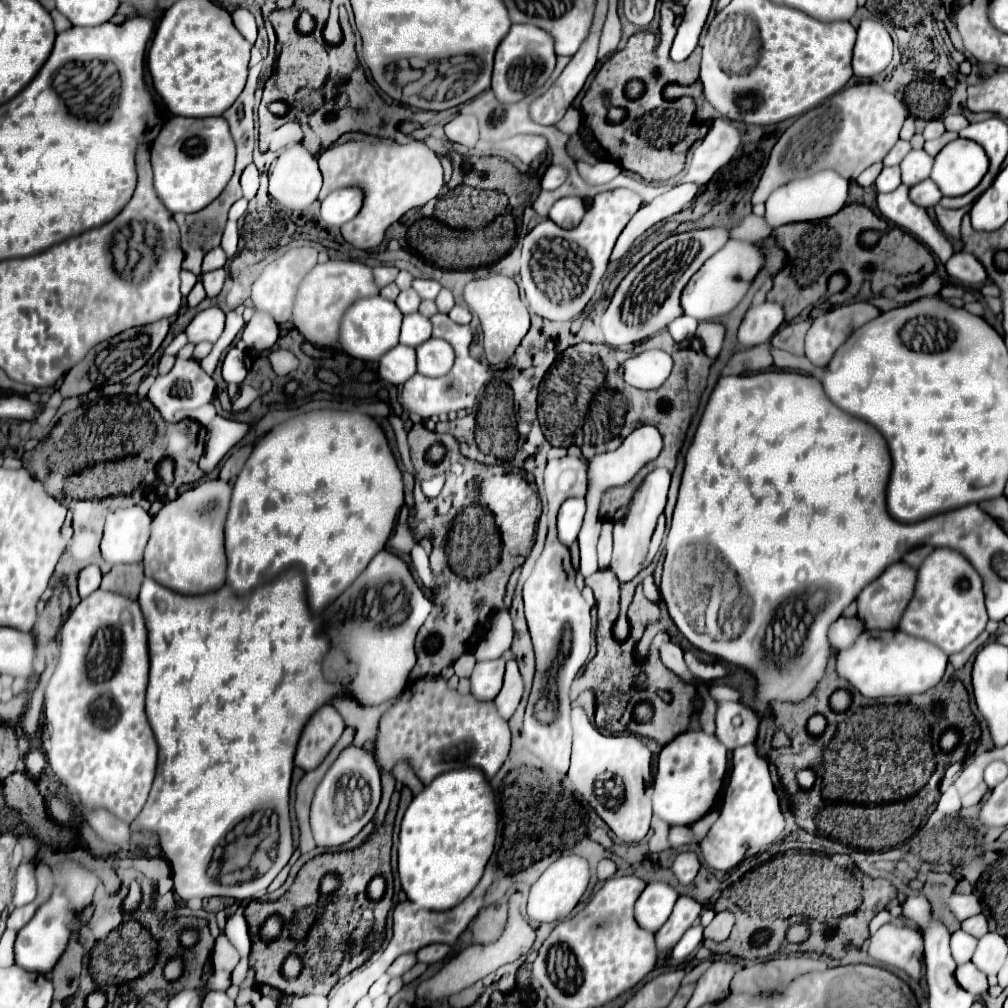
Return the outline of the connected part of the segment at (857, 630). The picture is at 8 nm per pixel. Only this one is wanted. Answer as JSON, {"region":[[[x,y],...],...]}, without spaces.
{"region":[[[840,617],[838,621],[832,623],[830,627],[830,643],[834,649],[842,651],[854,645],[854,641],[864,633],[864,623],[858,617]]]}

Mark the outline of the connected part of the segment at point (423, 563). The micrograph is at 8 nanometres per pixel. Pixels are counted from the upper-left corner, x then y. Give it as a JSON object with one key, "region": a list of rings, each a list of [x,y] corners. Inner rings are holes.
{"region":[[[414,543],[410,555],[412,555],[412,563],[414,563],[424,587],[430,589],[434,585],[434,579],[432,579],[432,571],[430,571],[430,565],[428,565],[428,553],[424,551],[424,547],[420,543]]]}

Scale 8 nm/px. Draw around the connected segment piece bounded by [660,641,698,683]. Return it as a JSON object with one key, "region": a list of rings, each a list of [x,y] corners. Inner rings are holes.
{"region":[[[668,641],[660,647],[660,657],[662,657],[662,663],[668,669],[672,669],[676,675],[680,675],[686,683],[696,683],[698,681],[698,679],[692,679],[692,675],[688,675],[688,669],[682,663],[682,649],[678,645],[674,645],[672,641]]]}

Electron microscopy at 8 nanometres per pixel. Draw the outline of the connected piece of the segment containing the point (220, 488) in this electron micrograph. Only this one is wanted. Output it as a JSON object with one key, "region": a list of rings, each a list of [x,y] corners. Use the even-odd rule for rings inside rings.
{"region":[[[208,481],[166,503],[152,521],[150,541],[144,553],[144,571],[160,585],[182,593],[202,595],[224,585],[224,519],[228,513],[232,487],[224,481]]]}

